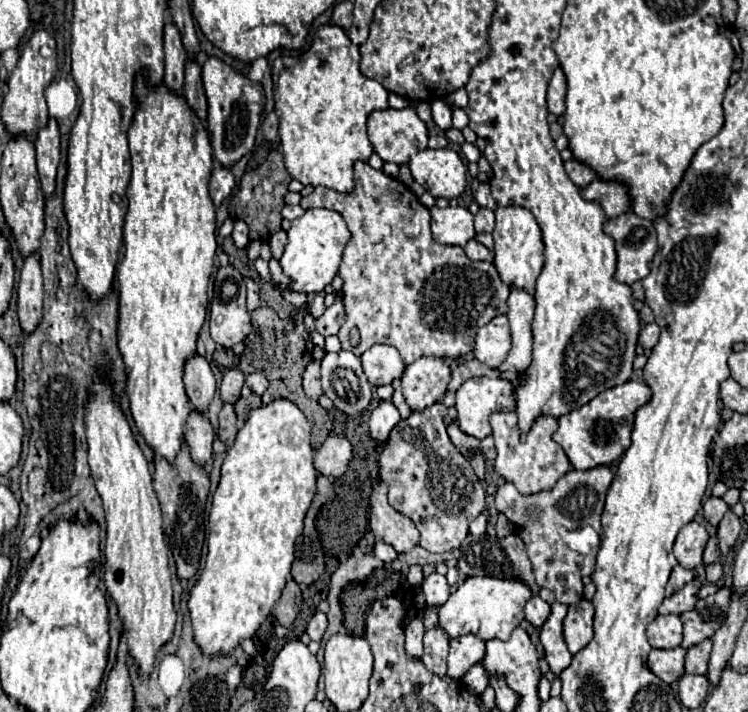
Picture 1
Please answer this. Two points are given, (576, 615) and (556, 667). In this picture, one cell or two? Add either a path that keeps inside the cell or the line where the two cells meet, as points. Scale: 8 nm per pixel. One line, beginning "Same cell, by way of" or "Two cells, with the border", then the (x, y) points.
Two cells, with the border (568, 606), (567, 615), (565, 615), (563, 621), (563, 635), (565, 643), (569, 648), (569, 651), (574, 656)

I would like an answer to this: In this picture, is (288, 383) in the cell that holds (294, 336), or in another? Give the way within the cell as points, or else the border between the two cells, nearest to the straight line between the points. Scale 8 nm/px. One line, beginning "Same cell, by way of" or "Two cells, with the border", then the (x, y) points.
Same cell, by way of (289, 359)

